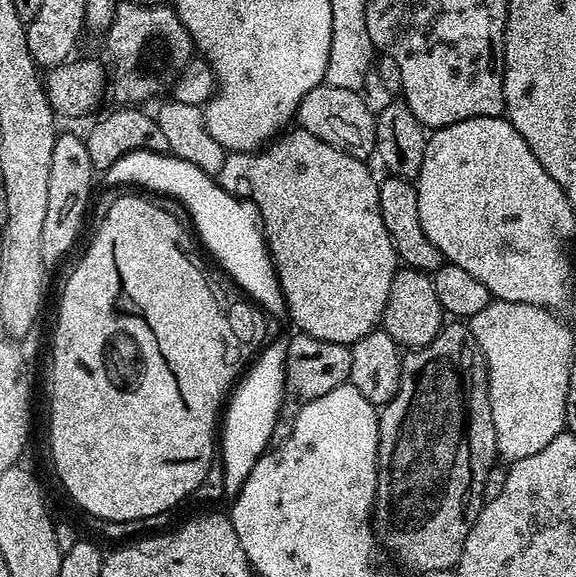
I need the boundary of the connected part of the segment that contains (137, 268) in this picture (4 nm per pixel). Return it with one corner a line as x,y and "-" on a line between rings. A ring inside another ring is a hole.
116,200
116,201
114,201
114,202
113,202
113,204
112,204
112,205
110,205
110,206
109,206
109,208
108,208
108,213
106,213
106,214
105,214
105,216
104,216
104,221
102,221
102,222
101,222
101,224
100,224
100,229
98,229
98,230
97,230
97,232
96,232
96,237
94,237
94,238
93,238
93,240
92,240
92,245
90,245
90,246
89,246
89,248
88,248
88,249
86,249
86,250
85,250
85,252
84,252
84,257
82,257
82,258
81,258
81,260
80,260
80,261
78,261
78,262
77,262
77,264
76,264
76,269
74,269
74,270
73,270
73,272
72,272
72,273
70,273
70,274
69,274
69,276
68,276
68,281
66,281
66,282
65,282
65,284
64,284
64,293
62,293
62,294
61,294
61,296
60,296
60,313
58,313
58,314
57,314
57,316
56,316
56,333
54,333
54,334
53,334
53,336
52,336
52,413
50,413
50,414
49,414
49,416
48,416
48,440
49,440
49,442
50,442
50,443
52,443
52,460
53,460
53,462
54,462
54,463
56,463
56,472
57,472
57,474
58,474
58,475
60,475
60,480
61,480
61,482
62,482
62,483
64,483
64,488
65,488
65,490
66,490
66,491
68,491
68,496
69,496
69,498
70,498
70,499
72,499
72,500
73,500
73,502
74,502
74,503
76,503
76,504
77,504
77,506
78,506
78,507
80,507
80,508
81,508
81,510
82,510
82,511
84,511
84,512
89,512
89,514
90,514
90,515
92,515
92,516
97,516
97,518
98,518
98,520
97,520
97,521
100,521
100,522
103,522
103,521
105,521
105,520
141,520
141,519
142,519
142,518
150,518
150,517
151,517
151,516
153,516
153,515
154,515
154,514
168,514
168,513
171,513
171,511
170,511
170,510
171,510
171,508
172,508
172,507
174,507
174,506
175,506
175,504
180,504
180,503
182,503
182,502
183,502
183,500
184,500
184,499
186,499
186,498
187,498
187,496
188,496
188,495
190,495
190,494
191,494
191,492
192,492
192,491
194,491
194,490
195,490
195,488
196,488
196,487
198,487
198,486
199,486
199,484
200,484
200,483
202,483
202,482
203,482
203,480
204,480
204,479
206,479
206,478
207,478
207,476
208,476
208,471
210,471
210,470
211,470
211,468
212,468
212,456
213,456
213,460
214,460
214,457
215,457
215,456
216,456
216,455
217,455
217,452
218,452
218,417
219,417
219,416
220,416
220,415
221,415
221,412
222,412
222,405
223,405
223,404
224,404
224,403
225,403
225,400
226,400
226,397
227,397
227,396
228,396
228,395
229,395
229,392
230,392
230,389
231,389
231,388
232,388
232,387
233,387
233,384
234,384
234,376
233,376
233,380
232,380
232,364
231,364
231,362
230,362
230,361
228,361
228,344
229,344
229,345
230,345
230,337
229,337
229,335
228,335
228,333
227,333
227,331
226,331
226,316
225,316
225,313
224,313
224,312
223,312
223,311
222,311
222,304
221,304
221,308
220,308
220,304
219,304
219,302
218,302
218,301
216,301
216,296
215,296
215,294
214,294
214,293
212,293
212,288
211,288
211,286
210,286
210,285
208,285
208,280
207,280
207,278
206,278
206,277
204,277
204,272
203,272
203,270
202,270
202,269
200,269
200,268
199,268
199,266
198,266
198,265
196,265
196,264
195,264
195,262
194,262
194,261
192,261
192,260
191,260
191,258
190,258
190,257
188,257
188,256
187,256
187,254
186,254
186,253
184,253
184,252
183,252
183,250
182,250
182,249
180,249
180,244
179,244
179,242
178,242
178,241
176,241
176,239
178,239
178,238
179,238
179,236
180,236
180,226
179,226
179,224
178,224
178,223
176,223
176,222
172,222
172,220
171,220
171,218
170,218
170,217
168,217
168,216
164,216
164,212
163,212
163,210
162,210
162,209
160,209
160,208
148,208
148,204
147,204
147,202
146,202
146,201
144,201
144,200

